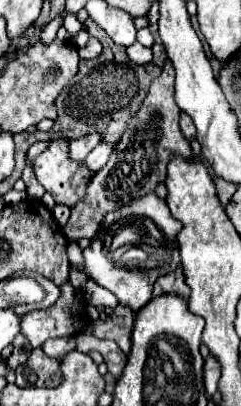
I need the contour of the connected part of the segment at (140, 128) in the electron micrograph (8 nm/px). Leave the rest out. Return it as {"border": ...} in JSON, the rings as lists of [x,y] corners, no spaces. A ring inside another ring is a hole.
{"border":[[[167,63],[163,67],[163,73],[157,79],[153,79],[149,93],[143,99],[137,113],[127,121],[127,127],[123,129],[123,135],[113,149],[115,155],[111,155],[105,167],[91,177],[87,193],[71,207],[71,217],[63,227],[63,233],[69,241],[79,241],[83,237],[93,239],[107,213],[117,211],[119,207],[153,193],[157,183],[165,181],[167,165],[173,155],[179,155],[183,159],[189,159],[193,155],[189,141],[183,139],[179,131],[181,111],[173,99],[173,81],[175,69],[171,63]]]}

